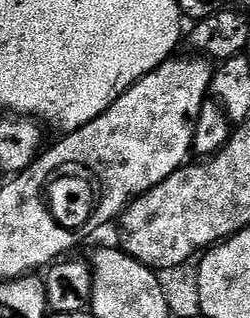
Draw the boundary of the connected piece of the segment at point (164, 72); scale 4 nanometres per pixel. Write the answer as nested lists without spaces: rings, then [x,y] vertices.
[[[190,57],[167,58],[144,78],[138,78],[112,102],[104,114],[89,124],[67,132],[72,134],[65,135],[56,146],[48,145],[27,167],[25,178],[39,183],[37,198],[47,206],[57,224],[69,231],[79,232],[83,225],[89,224],[94,218],[116,219],[132,198],[151,190],[188,161],[191,141],[197,138],[199,108],[208,97],[213,73],[212,63],[208,59]]]

